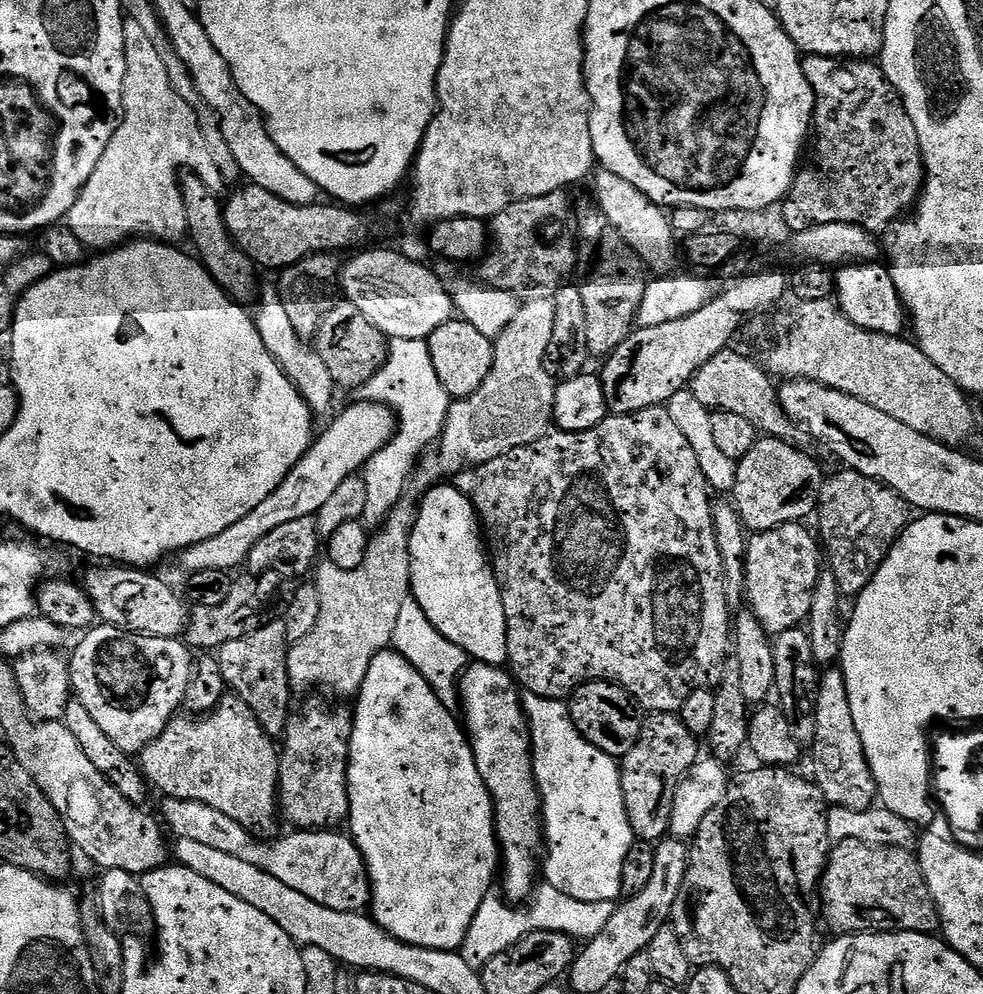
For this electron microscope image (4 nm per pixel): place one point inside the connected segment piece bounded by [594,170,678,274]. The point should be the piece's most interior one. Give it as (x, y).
(645, 226)

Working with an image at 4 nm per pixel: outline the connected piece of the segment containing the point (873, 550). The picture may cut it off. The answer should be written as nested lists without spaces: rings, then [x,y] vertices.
[[[840,470],[837,476],[829,475],[824,481],[822,486],[822,494],[820,495],[820,503],[818,505],[818,517],[820,516],[820,532],[818,528],[818,536],[822,541],[823,547],[826,549],[826,556],[832,559],[832,564],[830,564],[830,571],[834,574],[834,578],[838,582],[840,587],[840,595],[844,598],[855,598],[859,596],[862,590],[866,590],[866,586],[874,578],[874,574],[882,566],[882,562],[890,554],[890,550],[897,544],[900,540],[900,535],[904,533],[904,529],[908,527],[910,523],[910,505],[907,504],[901,496],[894,490],[890,490],[882,482],[878,482],[874,478],[866,478],[866,474],[858,474],[857,472],[851,470]]]

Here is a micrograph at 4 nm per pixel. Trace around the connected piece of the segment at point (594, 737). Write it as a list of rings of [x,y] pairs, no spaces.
[[[591,680],[573,691],[567,705],[574,726],[578,726],[586,742],[617,758],[623,758],[634,750],[634,742],[638,742],[644,722],[641,709],[625,688],[611,684],[609,680]]]

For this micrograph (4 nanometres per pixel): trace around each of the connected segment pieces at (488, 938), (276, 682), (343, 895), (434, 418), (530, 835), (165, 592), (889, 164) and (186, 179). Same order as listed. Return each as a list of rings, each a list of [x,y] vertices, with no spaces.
[[[547,882],[535,889],[527,906],[520,906],[515,912],[513,905],[503,895],[489,894],[482,898],[482,906],[478,906],[478,914],[474,914],[474,922],[470,922],[470,930],[466,930],[466,938],[458,949],[466,963],[474,969],[482,969],[494,954],[502,954],[502,950],[510,950],[514,942],[526,938],[526,934],[535,932],[557,932],[566,934],[577,942],[591,942],[606,927],[614,915],[617,901],[610,902],[578,902],[578,898],[570,898],[570,894],[562,894],[562,890],[554,890]]]
[[[276,618],[276,620],[269,619],[261,628],[254,630],[254,634],[248,634],[246,638],[238,638],[235,642],[226,642],[226,646],[218,649],[218,659],[225,685],[239,700],[246,702],[246,706],[250,706],[250,710],[254,710],[254,718],[258,718],[262,730],[266,730],[266,734],[273,738],[283,737],[284,731],[288,729],[290,719],[288,707],[291,706],[292,699],[294,699],[288,677],[289,647],[290,641],[283,619]]]
[[[171,798],[163,802],[165,804],[161,806],[159,815],[173,837],[191,838],[242,862],[250,862],[250,866],[258,866],[258,870],[274,874],[278,882],[306,894],[306,898],[330,910],[364,912],[372,903],[368,867],[351,835],[344,833],[343,836],[340,830],[292,830],[289,836],[280,834],[275,838],[261,838],[238,826],[238,822],[222,814],[222,810],[206,806],[206,802]]]
[[[392,340],[388,346],[388,361],[370,382],[358,390],[358,396],[369,404],[385,404],[396,413],[396,434],[392,441],[378,450],[378,454],[374,454],[362,469],[366,486],[366,510],[362,523],[365,528],[376,530],[405,499],[407,492],[404,491],[408,484],[410,488],[410,481],[422,457],[443,434],[450,397],[438,380],[427,340]]]
[[[479,662],[469,663],[458,687],[462,708],[464,704],[462,720],[474,750],[474,762],[478,762],[478,774],[482,774],[486,790],[490,790],[496,811],[496,839],[502,857],[502,880],[504,876],[502,892],[509,901],[524,902],[533,895],[538,884],[544,834],[540,788],[536,785],[532,765],[532,736],[528,733],[528,716],[524,713],[522,692],[511,671]]]
[[[100,566],[92,568],[82,579],[85,594],[94,602],[97,617],[105,625],[133,632],[146,638],[170,638],[185,635],[190,615],[185,597],[180,596],[164,580],[151,576],[151,571],[131,566]]]
[[[809,55],[803,57],[802,63],[816,95],[811,127],[814,133],[810,144],[812,161],[797,171],[792,189],[782,201],[786,224],[793,234],[827,224],[856,224],[867,232],[880,234],[891,220],[899,221],[905,215],[903,212],[908,207],[909,211],[920,199],[924,159],[920,153],[918,130],[914,130],[914,122],[910,122],[910,114],[906,114],[902,98],[884,77],[884,69],[875,63],[837,62],[827,56]]]
[[[191,174],[181,175],[180,193],[186,206],[187,239],[192,240],[193,246],[196,247],[194,252],[200,263],[226,295],[245,306],[251,305],[262,288],[262,284],[256,281],[258,265],[234,242],[224,221],[224,204],[220,200],[221,197],[212,192],[210,186],[202,182],[202,178]]]

